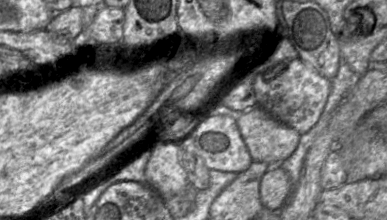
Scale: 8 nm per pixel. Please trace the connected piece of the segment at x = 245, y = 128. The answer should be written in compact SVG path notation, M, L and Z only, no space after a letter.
M259 106L236 119L241 136L253 161L282 163L296 150L301 135L271 117Z

